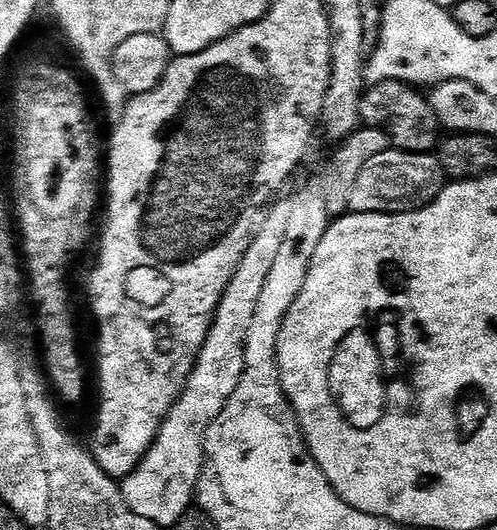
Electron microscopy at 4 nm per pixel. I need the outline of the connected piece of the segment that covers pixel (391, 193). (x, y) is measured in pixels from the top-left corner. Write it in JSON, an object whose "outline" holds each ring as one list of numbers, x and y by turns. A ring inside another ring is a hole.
{"outline":[[391,148,372,156,356,176,350,210,356,214,403,214,419,210,436,197,444,185,444,175,433,153,413,154]]}

